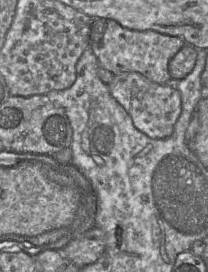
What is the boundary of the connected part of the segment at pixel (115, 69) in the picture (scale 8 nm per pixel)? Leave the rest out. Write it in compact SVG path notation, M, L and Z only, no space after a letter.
M112 19L92 20L89 47L98 59L99 65L114 75L134 71L157 84L172 83L169 62L185 44L184 39L178 36L161 34L153 30L127 29Z

